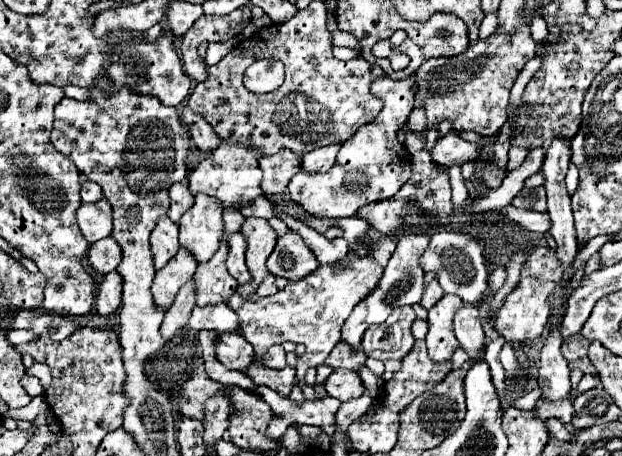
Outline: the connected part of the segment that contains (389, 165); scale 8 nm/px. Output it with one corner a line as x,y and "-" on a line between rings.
381,77
373,83
371,91
377,99
385,103
383,111
369,125
363,125
349,141
345,141
339,149
335,165
327,173
305,173
299,171
289,183
291,199
305,209
307,215
317,219
331,217
353,217
357,209
369,203
391,199
403,183
411,177
409,153
397,141
397,131
407,123
409,113
413,109
415,93
413,93
413,77
393,81
391,77

